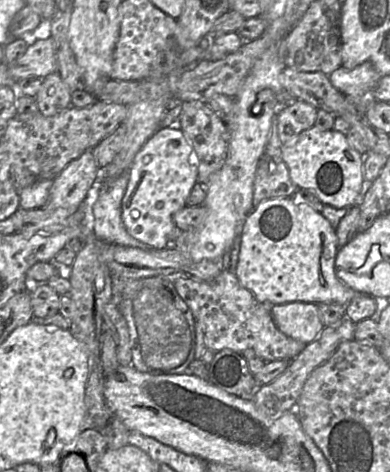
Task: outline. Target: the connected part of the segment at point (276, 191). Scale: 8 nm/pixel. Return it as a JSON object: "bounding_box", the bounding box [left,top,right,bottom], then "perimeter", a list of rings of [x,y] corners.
{"bounding_box":[253,155,298,208],"perimeter":[[[262,155],[258,161],[253,185],[254,208],[265,199],[290,197],[298,189],[282,158]]]}

